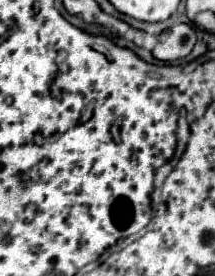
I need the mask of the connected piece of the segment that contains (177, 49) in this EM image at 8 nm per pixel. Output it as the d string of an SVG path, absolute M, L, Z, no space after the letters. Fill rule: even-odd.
M185 23L162 32L158 39L157 47L153 49L152 55L161 61L177 61L187 57L197 41L193 27Z

